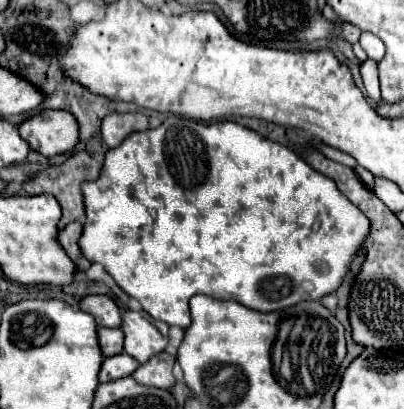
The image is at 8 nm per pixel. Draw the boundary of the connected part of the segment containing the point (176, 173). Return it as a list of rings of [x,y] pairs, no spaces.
[[[169,116],[155,130],[133,132],[127,140],[123,140],[123,144],[107,150],[101,176],[95,182],[83,184],[83,198],[85,198],[85,224],[83,224],[83,236],[79,240],[83,256],[89,262],[99,262],[113,276],[113,280],[129,296],[139,300],[143,310],[149,312],[155,320],[167,322],[169,326],[177,324],[181,328],[189,328],[191,324],[187,304],[189,298],[195,294],[239,300],[243,306],[259,312],[285,310],[299,302],[321,300],[323,296],[333,294],[349,274],[351,262],[365,248],[365,240],[369,238],[371,232],[369,218],[351,200],[347,200],[347,196],[337,188],[337,184],[331,178],[323,176],[321,172],[315,172],[301,156],[297,156],[293,150],[285,148],[283,144],[271,142],[263,138],[259,132],[249,130],[237,122],[205,124],[199,120],[187,120],[185,116]]]

